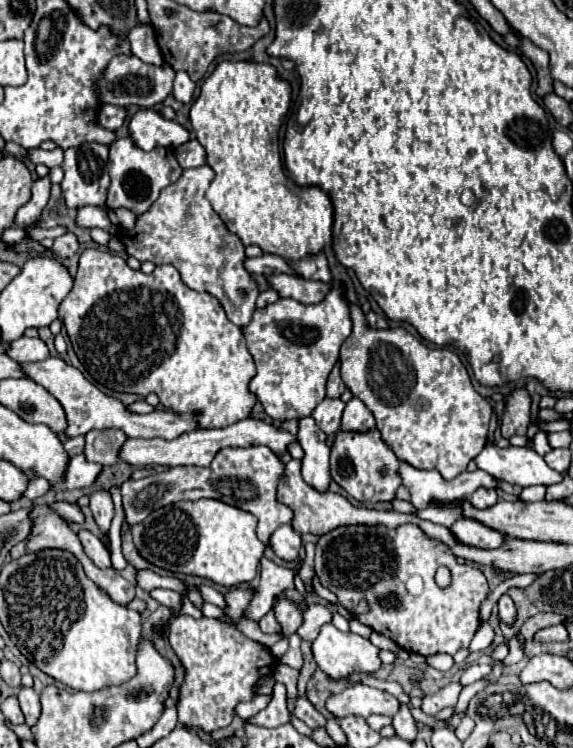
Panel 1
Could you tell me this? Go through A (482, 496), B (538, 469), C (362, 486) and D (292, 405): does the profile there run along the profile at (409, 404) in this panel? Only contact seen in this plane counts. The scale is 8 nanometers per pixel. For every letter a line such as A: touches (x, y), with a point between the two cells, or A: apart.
A: apart
B: touches (480, 451)
C: touches (388, 444)
D: touches (350, 331)

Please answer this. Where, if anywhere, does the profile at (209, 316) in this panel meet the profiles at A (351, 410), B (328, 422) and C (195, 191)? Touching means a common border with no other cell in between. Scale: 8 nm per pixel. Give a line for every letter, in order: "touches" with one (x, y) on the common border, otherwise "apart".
A: apart
B: apart
C: touches (201, 291)

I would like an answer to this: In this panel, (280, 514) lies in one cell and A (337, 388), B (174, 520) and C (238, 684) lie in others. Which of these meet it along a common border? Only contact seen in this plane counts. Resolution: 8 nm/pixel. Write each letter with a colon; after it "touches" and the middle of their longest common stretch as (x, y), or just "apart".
A: apart
B: touches (218, 500)
C: apart

